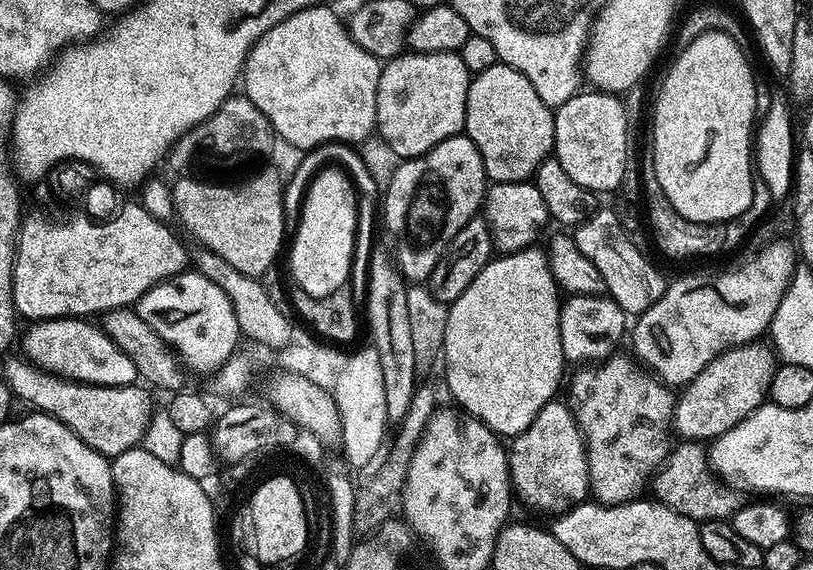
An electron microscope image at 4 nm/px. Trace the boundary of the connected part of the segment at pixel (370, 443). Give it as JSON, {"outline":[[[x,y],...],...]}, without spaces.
{"outline":[[[374,346],[360,348],[351,355],[351,363],[344,368],[344,375],[339,375],[340,383],[334,391],[340,415],[338,439],[342,442],[342,452],[352,452],[356,460],[371,456],[375,461],[385,443],[384,427],[390,424],[386,414],[386,390],[382,390],[382,362],[378,362],[378,350]]]}

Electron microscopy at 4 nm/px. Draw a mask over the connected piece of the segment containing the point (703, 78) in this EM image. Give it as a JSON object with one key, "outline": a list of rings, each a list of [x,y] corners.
{"outline":[[[707,32],[690,42],[690,46],[680,48],[680,57],[672,64],[672,69],[668,72],[668,77],[664,80],[664,85],[660,88],[660,93],[656,96],[656,109],[652,112],[652,145],[650,151],[654,158],[654,174],[658,174],[658,186],[662,186],[662,194],[690,222],[699,224],[718,224],[738,218],[746,206],[750,206],[750,198],[754,190],[754,125],[758,117],[755,112],[755,84],[757,77],[752,76],[752,64],[748,61],[748,56],[744,53],[745,49],[734,38],[730,38],[721,32]]]}

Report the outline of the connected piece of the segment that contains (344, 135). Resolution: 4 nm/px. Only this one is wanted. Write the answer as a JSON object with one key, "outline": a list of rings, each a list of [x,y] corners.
{"outline":[[[327,6],[307,8],[306,10],[298,10],[298,14],[290,14],[290,18],[278,22],[278,26],[270,26],[270,30],[266,30],[266,34],[262,34],[262,38],[258,38],[258,42],[249,50],[248,57],[244,60],[242,92],[250,102],[254,102],[254,106],[258,106],[258,110],[262,110],[262,114],[266,114],[266,118],[272,124],[272,131],[276,133],[277,137],[281,141],[285,140],[292,148],[307,150],[316,148],[319,144],[333,142],[343,142],[356,146],[359,145],[359,140],[366,139],[370,134],[373,135],[376,126],[376,99],[378,98],[378,78],[381,67],[381,61],[377,60],[374,54],[362,50],[362,46],[358,46],[352,40],[352,36],[347,32],[345,21],[339,20]]]}

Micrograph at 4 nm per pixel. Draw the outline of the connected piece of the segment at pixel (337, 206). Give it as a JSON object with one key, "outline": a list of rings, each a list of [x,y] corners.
{"outline":[[[323,168],[310,182],[300,205],[300,221],[290,240],[294,284],[306,294],[330,294],[349,283],[352,252],[356,249],[356,192],[357,185],[339,168]]]}

